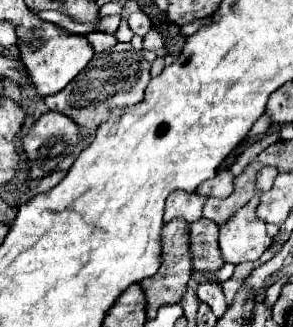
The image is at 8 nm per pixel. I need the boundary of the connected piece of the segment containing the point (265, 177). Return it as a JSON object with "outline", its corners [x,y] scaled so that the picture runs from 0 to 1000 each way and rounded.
{"outline":[[[904,508],[884,538],[877,538],[877,575],[898,587],[898,575],[925,575],[932,550],[945,538],[945,514],[939,508]]]}

